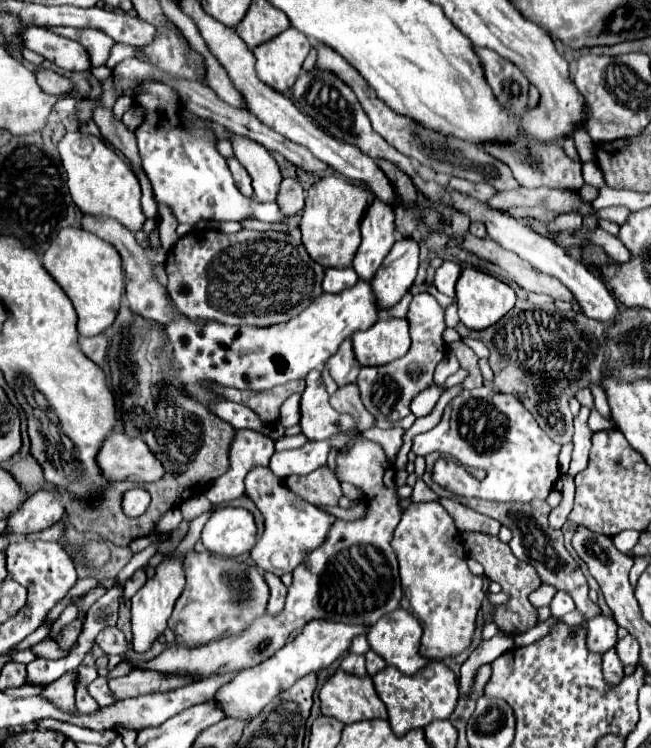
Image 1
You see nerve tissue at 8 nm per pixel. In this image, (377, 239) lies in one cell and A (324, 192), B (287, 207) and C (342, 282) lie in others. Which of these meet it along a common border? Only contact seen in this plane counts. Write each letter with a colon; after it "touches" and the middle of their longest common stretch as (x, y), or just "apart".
A: touches (360, 232)
B: apart
C: touches (356, 272)

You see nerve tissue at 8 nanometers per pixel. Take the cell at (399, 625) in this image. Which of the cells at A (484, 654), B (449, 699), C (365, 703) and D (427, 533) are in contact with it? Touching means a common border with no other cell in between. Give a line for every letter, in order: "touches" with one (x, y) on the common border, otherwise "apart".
A: apart
B: touches (405, 673)
C: apart
D: touches (421, 632)

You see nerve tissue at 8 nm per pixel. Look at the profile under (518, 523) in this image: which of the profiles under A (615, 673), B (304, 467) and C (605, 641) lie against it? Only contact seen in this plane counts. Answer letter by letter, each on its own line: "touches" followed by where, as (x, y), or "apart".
A: apart
B: apart
C: touches (593, 618)

